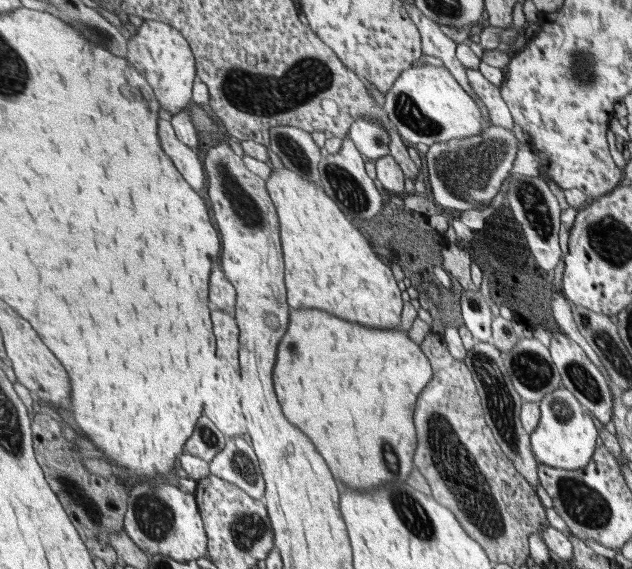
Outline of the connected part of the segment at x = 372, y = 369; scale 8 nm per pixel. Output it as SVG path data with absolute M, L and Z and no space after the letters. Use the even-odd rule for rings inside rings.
M292 310L288 332L281 340L277 363L274 369L274 384L284 414L316 444L317 451L320 451L321 456L328 463L339 484L353 487L353 489L377 489L377 487L381 487L385 483L391 483L391 481L407 481L411 471L413 471L413 465L415 465L413 463L413 455L417 453L418 449L417 425L413 423L414 411L417 411L419 393L423 393L423 390L433 379L434 369L432 368L432 363L428 355L422 350L421 344L417 345L417 343L409 339L407 331L402 329L365 327L361 326L361 324L351 323L348 320L343 321L339 317L335 319L335 317L337 316L322 310ZM389 447L393 447L393 451L397 451L395 455L397 455L399 471L397 471L397 464L388 463L389 461L385 459L385 451L389 451Z

